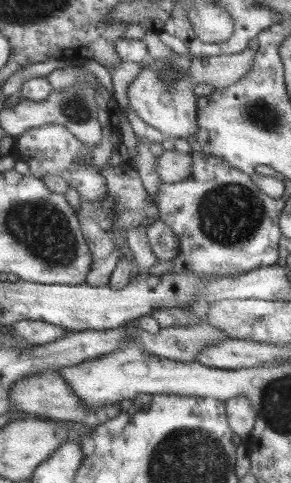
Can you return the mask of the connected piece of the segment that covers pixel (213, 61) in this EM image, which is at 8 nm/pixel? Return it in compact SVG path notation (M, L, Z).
M247 47L243 52L233 55L192 58L188 78L193 84L211 84L225 88L235 84L251 69L256 51Z

